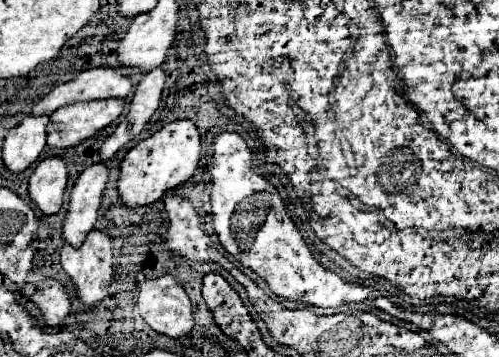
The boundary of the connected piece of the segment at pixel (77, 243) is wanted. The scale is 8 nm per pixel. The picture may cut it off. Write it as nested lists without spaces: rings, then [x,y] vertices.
[[[97,163],[87,167],[75,181],[61,233],[63,241],[71,247],[81,247],[87,233],[93,229],[101,205],[101,193],[107,185],[107,177],[107,169]]]

